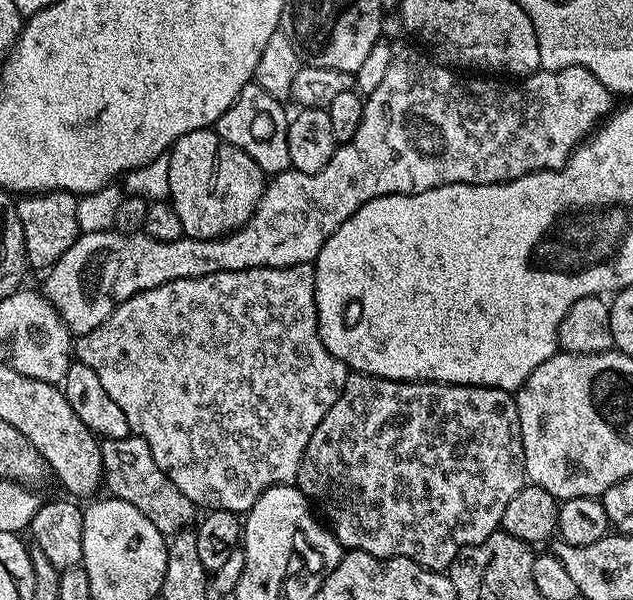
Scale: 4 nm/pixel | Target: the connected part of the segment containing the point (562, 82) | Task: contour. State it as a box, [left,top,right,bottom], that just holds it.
[44,44,616,334]

